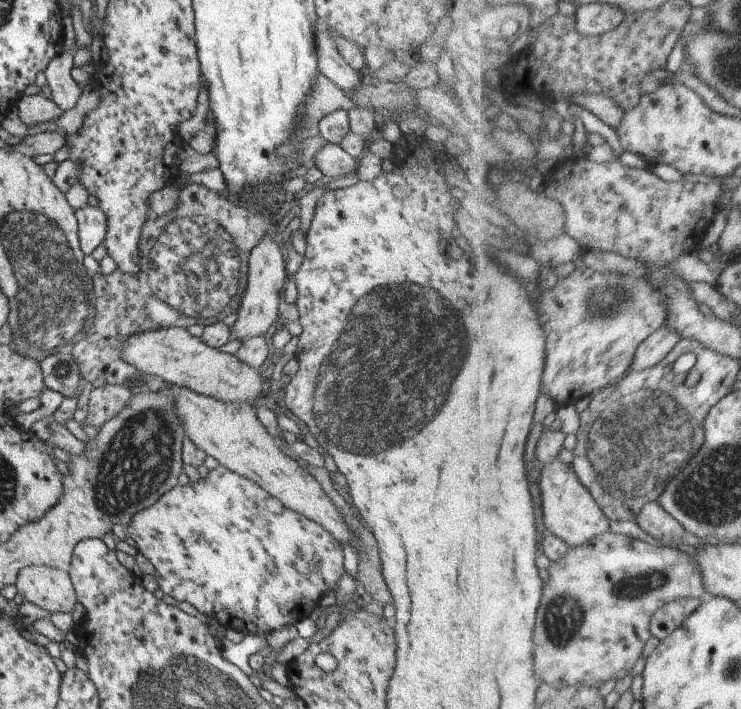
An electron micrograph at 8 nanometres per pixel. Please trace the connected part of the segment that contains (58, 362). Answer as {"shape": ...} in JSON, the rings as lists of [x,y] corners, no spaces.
{"shape":[[[55,351],[55,354],[36,359],[45,390],[55,391],[67,398],[79,396],[84,380],[80,375],[78,362],[69,352],[61,354]]]}

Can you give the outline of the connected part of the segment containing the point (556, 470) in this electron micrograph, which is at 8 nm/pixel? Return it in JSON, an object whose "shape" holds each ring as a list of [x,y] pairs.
{"shape":[[[557,459],[545,464],[539,487],[542,497],[542,510],[545,528],[562,538],[570,547],[581,546],[593,537],[609,531],[609,519],[599,506],[590,489],[586,487],[571,463]]]}

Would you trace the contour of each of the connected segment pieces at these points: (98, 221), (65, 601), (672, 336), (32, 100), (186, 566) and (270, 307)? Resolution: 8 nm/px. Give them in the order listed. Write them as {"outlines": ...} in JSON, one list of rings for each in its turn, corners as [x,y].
{"outlines":[[[[86,205],[74,210],[78,239],[82,254],[91,254],[104,240],[106,218],[98,206]]],[[[23,567],[14,582],[23,601],[48,613],[69,613],[77,602],[68,573],[53,567]]],[[[667,322],[639,346],[631,365],[631,372],[644,371],[657,366],[679,344],[682,336],[668,327]]],[[[33,89],[21,94],[15,104],[18,108],[19,120],[27,128],[40,122],[55,120],[64,112],[51,99],[43,98]]],[[[219,464],[211,469],[205,478],[199,478],[197,482],[189,482],[183,486],[178,484],[163,494],[151,506],[136,512],[126,526],[126,532],[128,537],[137,544],[137,552],[142,554],[155,567],[156,583],[163,594],[172,596],[178,602],[188,602],[199,613],[212,617],[225,629],[231,628],[242,632],[244,635],[266,636],[271,631],[294,625],[295,622],[306,619],[316,607],[317,601],[327,590],[336,585],[336,582],[344,573],[342,546],[320,524],[309,520],[301,513],[286,509],[258,484],[223,468]]],[[[267,233],[250,250],[244,293],[236,311],[237,321],[232,327],[229,327],[236,338],[241,340],[249,337],[263,337],[265,332],[269,330],[269,326],[280,320],[278,304],[282,301],[282,292],[288,276],[286,276],[287,270],[277,245],[277,239],[273,234]]]]}

